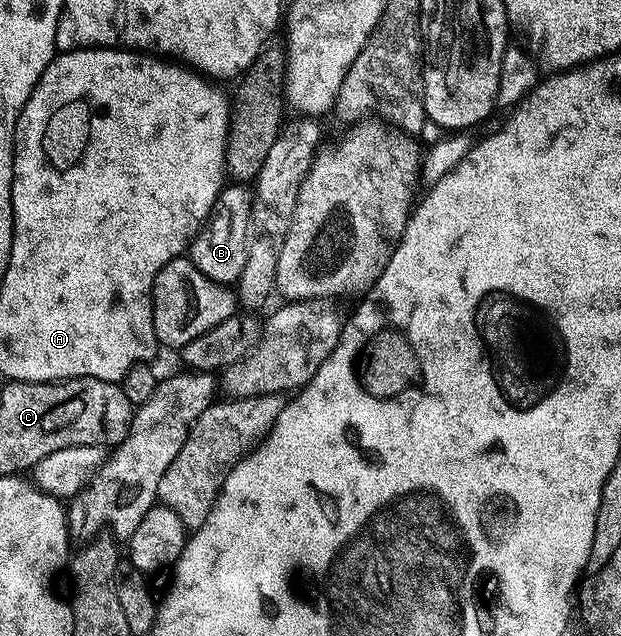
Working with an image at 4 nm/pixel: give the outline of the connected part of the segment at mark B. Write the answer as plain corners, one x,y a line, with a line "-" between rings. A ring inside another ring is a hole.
230,182
216,198
214,209
198,235
190,241
188,258
205,276
221,284
237,285
244,274
244,262
248,262
250,245
250,215
254,205
254,193
245,183

